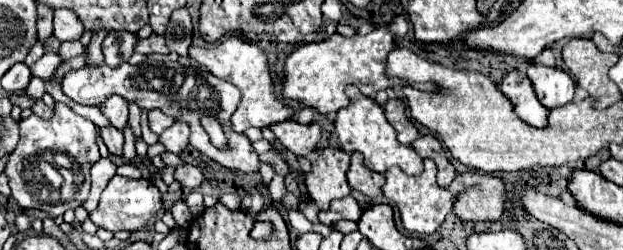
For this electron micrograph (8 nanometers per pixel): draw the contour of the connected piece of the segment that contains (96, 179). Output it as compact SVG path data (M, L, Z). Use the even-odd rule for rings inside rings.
M101 157L101 159L91 167L91 179L93 179L93 183L91 183L91 193L89 193L89 197L87 197L85 205L83 205L89 213L97 207L99 197L101 197L105 185L107 185L109 177L115 175L115 171L117 171L117 165L111 161L111 157Z

